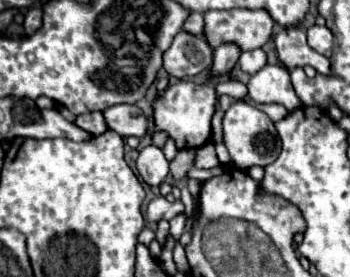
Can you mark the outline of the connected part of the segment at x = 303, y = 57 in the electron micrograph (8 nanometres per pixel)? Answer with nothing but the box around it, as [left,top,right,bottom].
[274,26,330,76]

